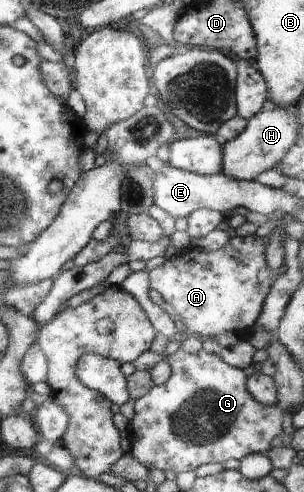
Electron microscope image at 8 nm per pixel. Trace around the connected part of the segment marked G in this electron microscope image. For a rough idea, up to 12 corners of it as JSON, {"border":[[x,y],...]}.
{"border":[[182,348],[136,400],[148,471],[270,451],[282,411],[244,370]]}

